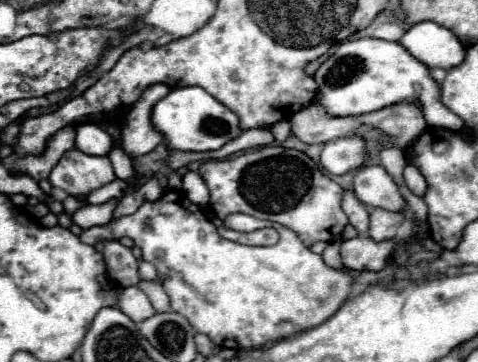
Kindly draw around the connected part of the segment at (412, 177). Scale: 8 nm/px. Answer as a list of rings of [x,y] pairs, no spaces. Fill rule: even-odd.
[[[406,161],[406,167],[404,167],[404,181],[406,181],[408,189],[414,195],[418,195],[418,197],[424,195],[424,191],[426,191],[426,179],[424,179],[424,175],[410,161]]]

